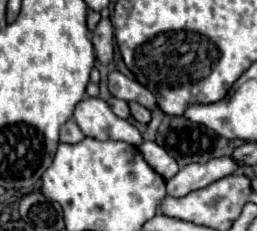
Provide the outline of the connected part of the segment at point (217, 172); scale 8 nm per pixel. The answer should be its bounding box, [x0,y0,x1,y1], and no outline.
[166,156,238,196]

